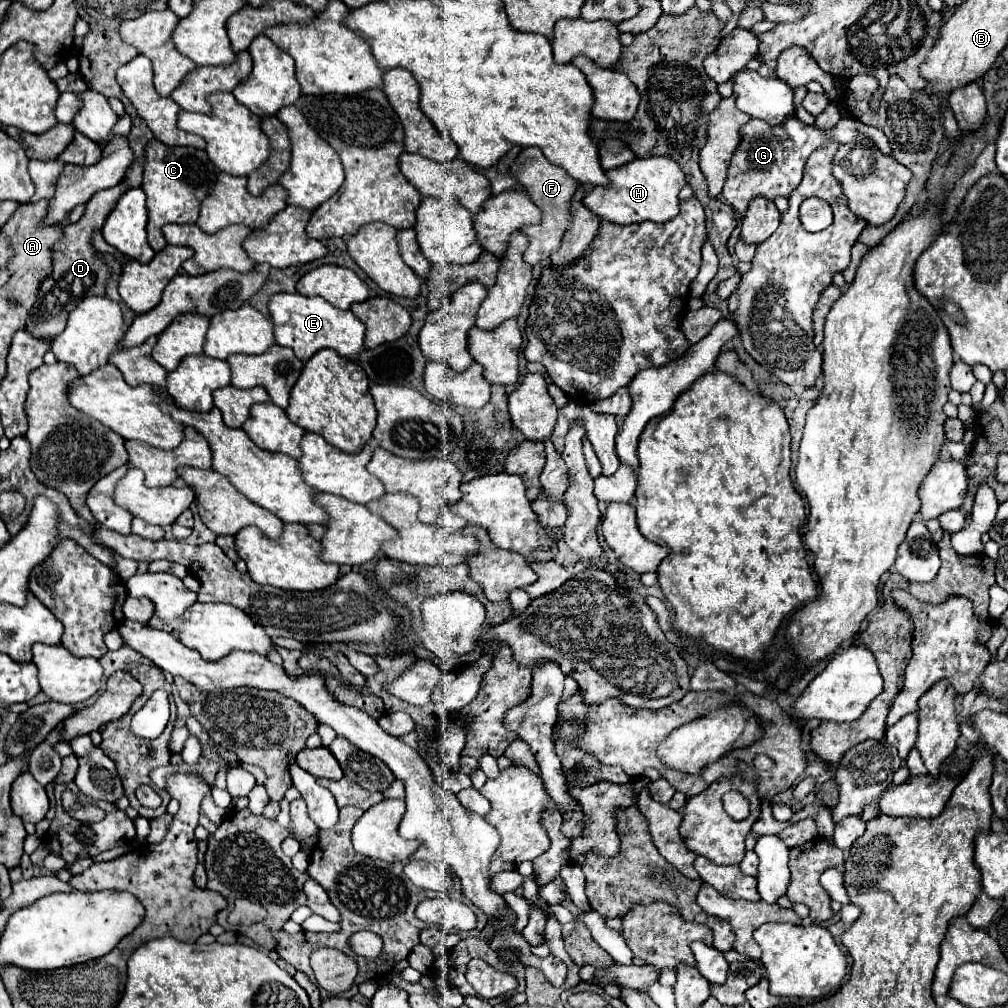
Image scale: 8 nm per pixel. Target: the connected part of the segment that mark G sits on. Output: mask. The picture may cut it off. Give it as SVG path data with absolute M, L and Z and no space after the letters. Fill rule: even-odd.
M789 116L781 126L769 126L767 122L751 118L751 122L741 128L741 136L741 146L731 160L729 176L721 192L725 202L731 204L733 210L739 214L745 214L749 202L757 196L763 196L767 200L775 200L777 196L789 196L799 186L803 178L803 166L811 152L817 150L817 146L823 146L825 142L847 144L857 138L865 138L873 142L883 154L889 154L889 142L883 132L853 118L841 118L831 130L821 130L817 126L803 124L797 116Z

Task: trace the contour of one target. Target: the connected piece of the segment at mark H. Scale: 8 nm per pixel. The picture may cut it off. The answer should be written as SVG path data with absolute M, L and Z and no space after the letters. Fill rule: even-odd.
M635 158L629 164L607 170L611 180L609 186L595 186L585 198L585 206L593 210L593 214L615 222L615 224L635 224L635 222L667 222L679 214L679 192L687 186L685 174L677 162L671 158Z

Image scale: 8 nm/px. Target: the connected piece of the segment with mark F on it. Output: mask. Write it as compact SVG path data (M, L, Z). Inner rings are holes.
M525 148L521 150L517 162L511 168L511 174L515 176L515 180L519 180L519 184L525 186L527 194L531 196L531 200L543 210L543 220L537 226L525 226L525 234L529 236L531 244L525 250L525 262L535 266L535 264L545 264L549 260L549 256L553 252L557 252L561 248L563 236L569 230L571 224L571 200L579 188L579 182L573 180L563 168L551 164L547 158L543 158L539 148Z

